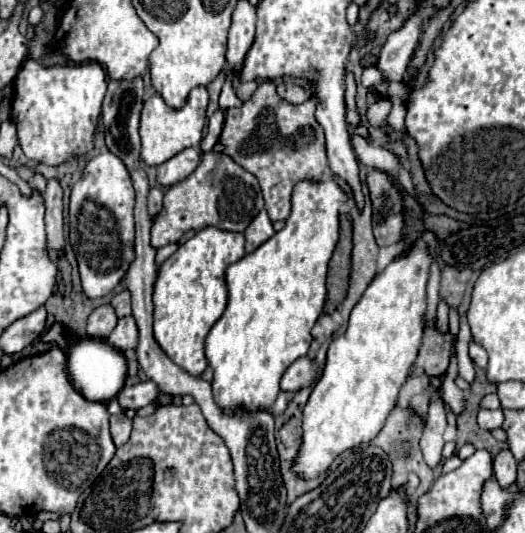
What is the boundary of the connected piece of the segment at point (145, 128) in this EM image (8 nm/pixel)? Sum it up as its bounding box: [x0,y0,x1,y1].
[139,87,209,165]

